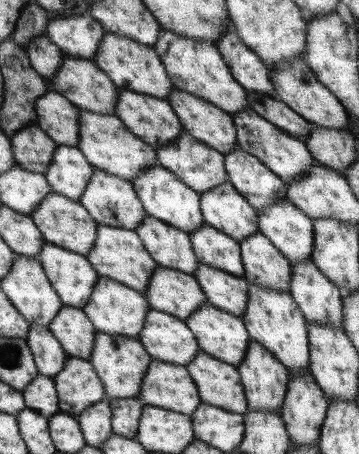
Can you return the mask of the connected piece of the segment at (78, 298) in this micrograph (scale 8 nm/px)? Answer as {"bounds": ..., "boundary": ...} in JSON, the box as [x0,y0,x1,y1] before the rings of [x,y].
{"bounds":[37,243,98,309],"boundary":[[[44,243],[37,260],[62,305],[83,309],[98,278],[87,258]]]}

